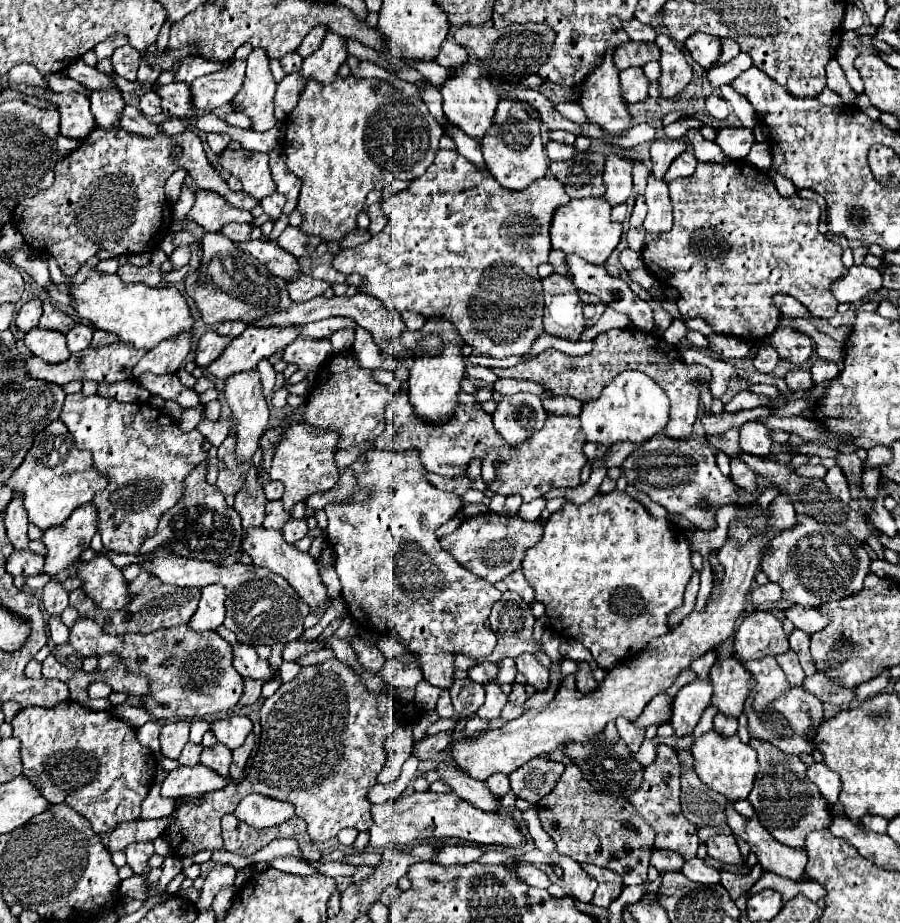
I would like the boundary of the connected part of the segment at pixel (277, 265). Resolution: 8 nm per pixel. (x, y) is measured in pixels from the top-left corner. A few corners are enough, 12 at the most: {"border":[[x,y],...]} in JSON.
{"border":[[247,240],[249,250],[273,276],[291,280],[299,274],[293,254],[271,240]]}

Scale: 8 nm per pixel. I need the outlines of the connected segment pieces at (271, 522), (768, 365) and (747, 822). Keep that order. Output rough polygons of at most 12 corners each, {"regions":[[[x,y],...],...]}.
{"regions":[[[281,500],[267,502],[265,528],[281,530],[291,514]],[[761,340],[753,366],[763,374],[775,370],[779,358],[767,340]],[[731,802],[725,820],[751,846],[763,870],[795,882],[805,850],[773,842],[757,818],[743,818]]]}

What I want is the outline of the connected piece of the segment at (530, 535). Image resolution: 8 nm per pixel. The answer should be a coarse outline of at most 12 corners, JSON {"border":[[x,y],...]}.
{"border":[[463,518],[439,542],[495,584],[521,568],[545,522]]}

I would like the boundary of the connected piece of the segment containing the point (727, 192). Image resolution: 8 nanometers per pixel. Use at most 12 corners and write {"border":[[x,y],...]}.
{"border":[[751,164],[669,184],[641,250],[683,316],[755,344],[837,314],[819,206]]}

